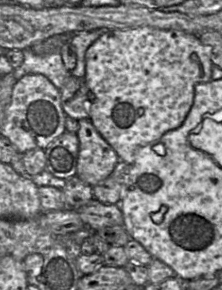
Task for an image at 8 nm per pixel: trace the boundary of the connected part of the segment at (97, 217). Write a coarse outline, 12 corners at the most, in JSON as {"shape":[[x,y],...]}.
{"shape":[[93,198],[76,209],[92,231],[123,225],[117,204]]}

